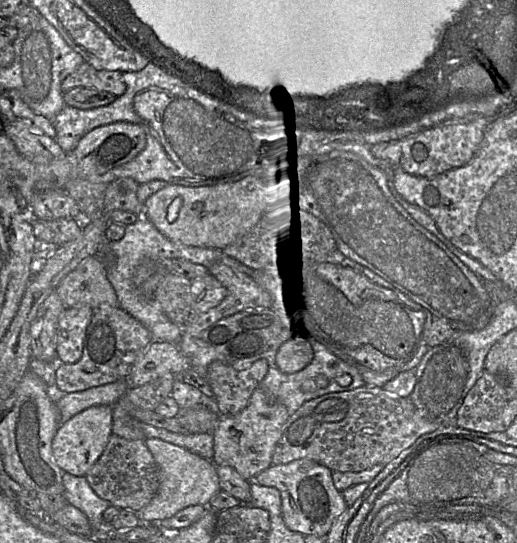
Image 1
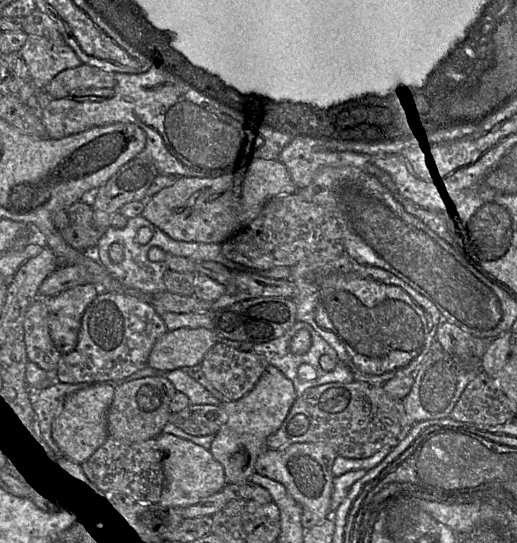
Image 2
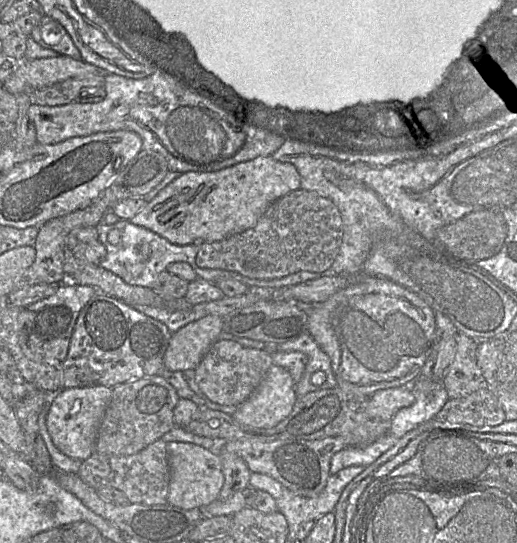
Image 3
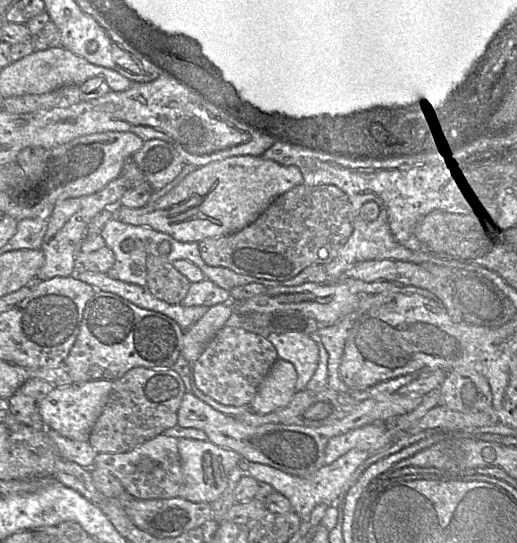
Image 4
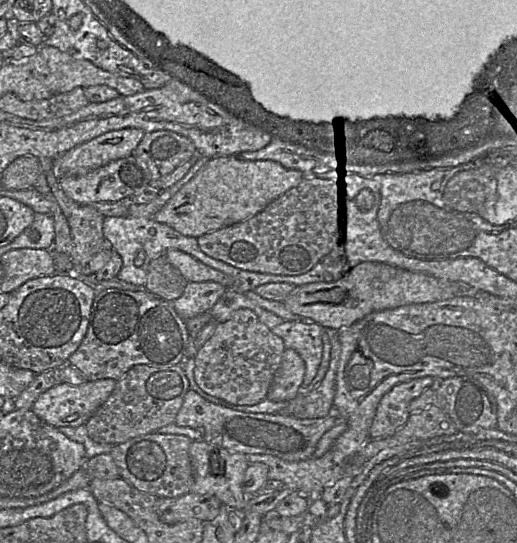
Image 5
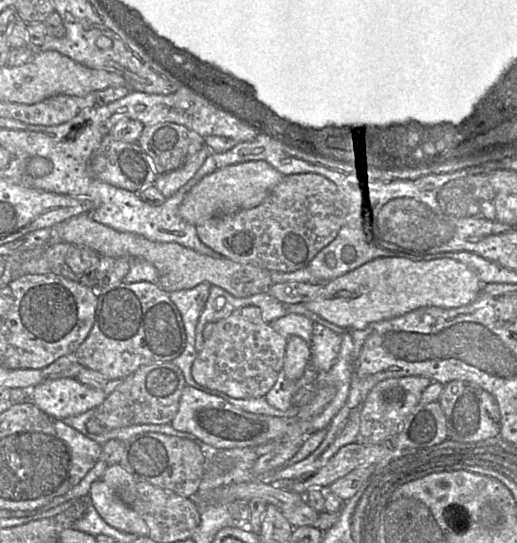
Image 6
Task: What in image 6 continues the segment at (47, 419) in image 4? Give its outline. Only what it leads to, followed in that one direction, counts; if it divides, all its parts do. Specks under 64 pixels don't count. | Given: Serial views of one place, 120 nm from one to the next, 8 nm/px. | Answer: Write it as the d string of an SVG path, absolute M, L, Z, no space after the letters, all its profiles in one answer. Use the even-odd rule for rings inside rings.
M76 378L42 381L28 391L28 398L46 414L63 420L99 406L121 380L110 380L104 388L93 388Z

